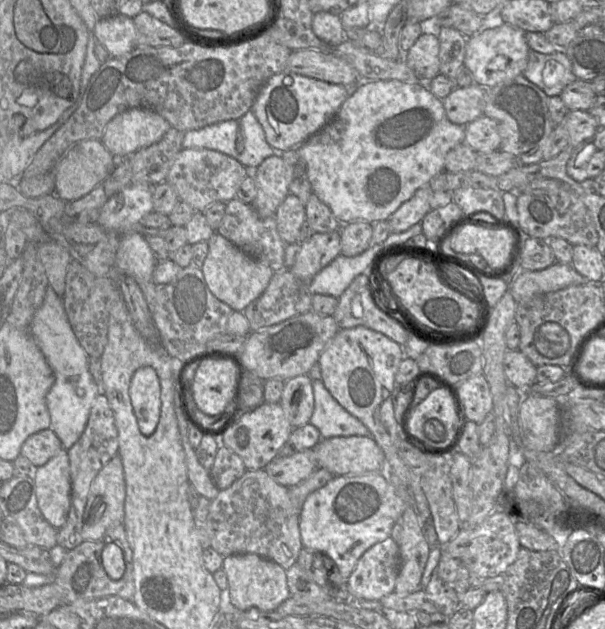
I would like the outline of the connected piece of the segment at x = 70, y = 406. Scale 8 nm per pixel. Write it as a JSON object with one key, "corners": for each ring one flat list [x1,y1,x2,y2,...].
{"corners":[[48,285,45,299,35,312,28,328,40,350,52,368,55,381,46,395,46,404,50,414,50,427,59,438,64,450,70,449,82,435,92,405,101,393,89,371,89,356,78,342,69,323,63,300]]}

